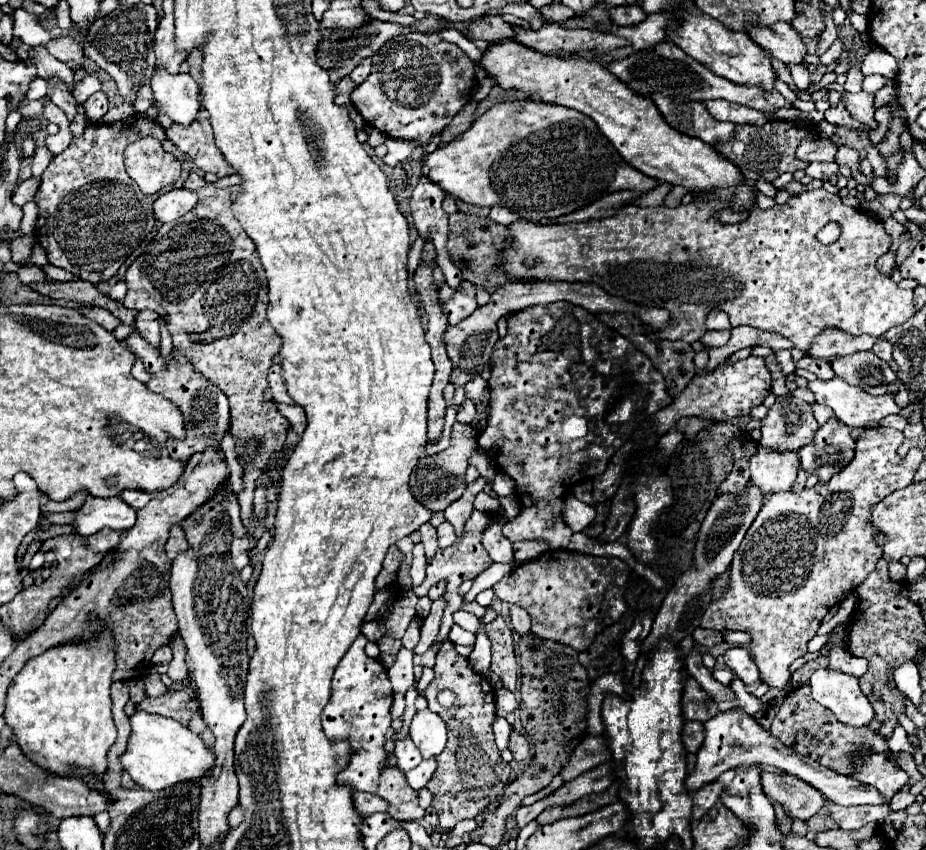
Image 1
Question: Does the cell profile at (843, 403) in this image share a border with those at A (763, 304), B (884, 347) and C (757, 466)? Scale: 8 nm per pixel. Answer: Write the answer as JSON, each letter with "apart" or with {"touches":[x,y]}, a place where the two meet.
{"A":"apart","B":"apart","C":"apart"}

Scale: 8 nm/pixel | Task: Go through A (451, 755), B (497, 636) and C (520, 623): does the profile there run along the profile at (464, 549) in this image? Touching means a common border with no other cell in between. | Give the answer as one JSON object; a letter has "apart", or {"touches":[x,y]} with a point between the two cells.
{"A":{"touches":[435,658]},"B":"apart","C":"apart"}

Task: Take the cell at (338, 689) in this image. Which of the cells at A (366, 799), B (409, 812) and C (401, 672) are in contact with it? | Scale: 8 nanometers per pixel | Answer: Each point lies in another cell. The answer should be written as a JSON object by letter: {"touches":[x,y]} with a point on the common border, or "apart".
{"A":{"touches":[364,791]},"B":{"touches":[378,781]},"C":{"touches":[390,682]}}

